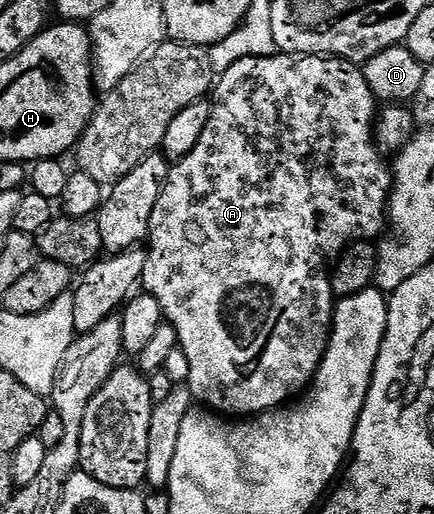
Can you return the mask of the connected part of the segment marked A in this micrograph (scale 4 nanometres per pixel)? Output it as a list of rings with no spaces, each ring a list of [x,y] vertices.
[[[278,54],[276,56],[256,56],[255,58],[243,58],[235,62],[226,72],[220,73],[219,79],[215,84],[215,96],[217,100],[213,104],[213,113],[207,122],[207,130],[203,130],[203,138],[183,159],[176,161],[170,167],[169,177],[165,183],[163,194],[159,202],[155,202],[155,214],[151,214],[151,226],[149,227],[149,238],[147,241],[147,266],[143,270],[140,283],[144,291],[150,296],[156,297],[161,303],[161,309],[165,311],[165,320],[173,324],[177,330],[177,339],[181,351],[187,354],[189,359],[189,378],[188,387],[192,388],[193,395],[202,405],[216,410],[221,414],[232,414],[237,418],[252,418],[262,412],[271,412],[275,408],[282,407],[294,398],[300,397],[313,383],[313,377],[321,368],[321,360],[325,357],[326,350],[329,349],[329,337],[333,334],[333,312],[335,309],[335,293],[333,290],[333,277],[331,269],[341,253],[354,242],[373,242],[378,238],[377,235],[387,228],[387,213],[389,211],[389,201],[395,183],[394,173],[385,165],[385,160],[381,157],[381,152],[377,149],[375,139],[375,117],[379,112],[379,104],[373,95],[371,86],[367,82],[364,71],[356,63],[340,59],[336,56],[302,56],[300,54]]]

